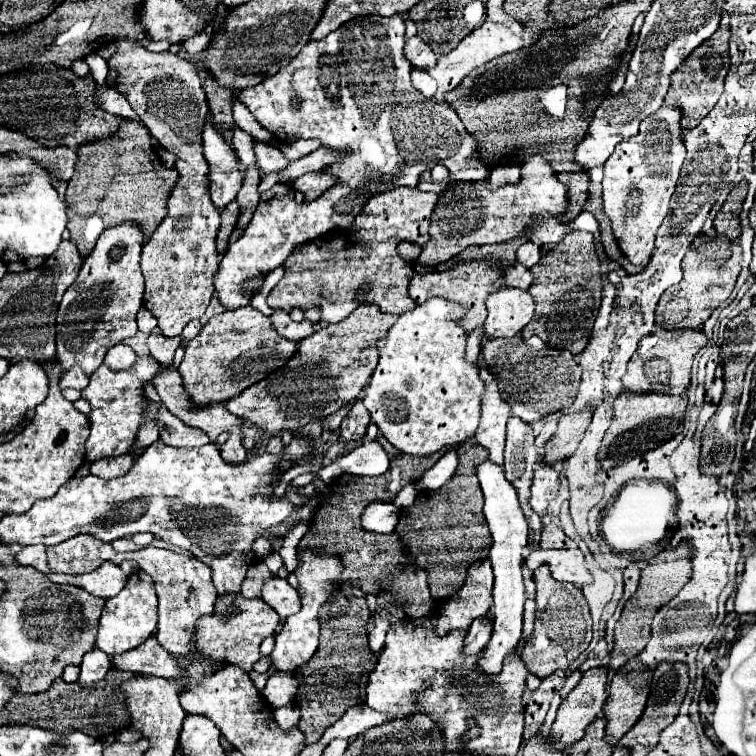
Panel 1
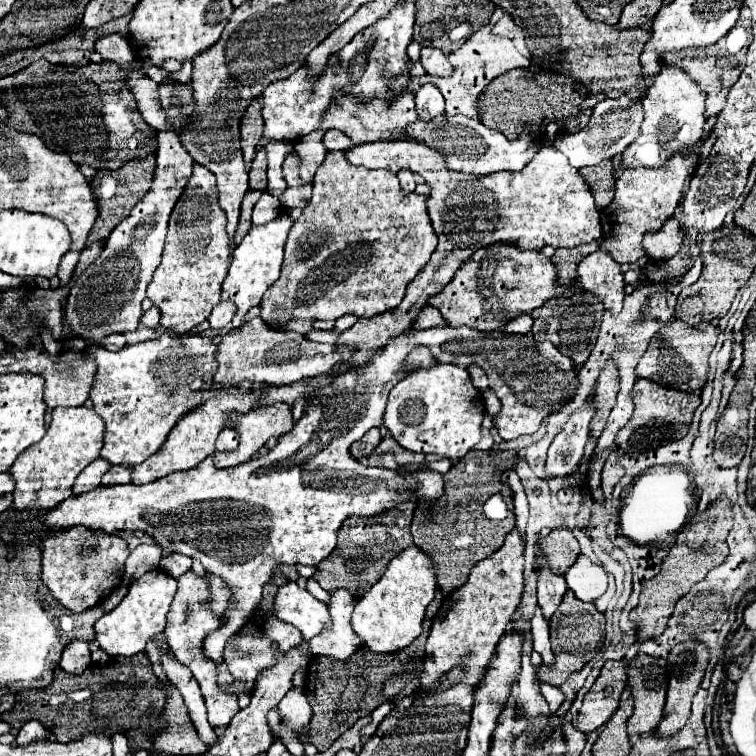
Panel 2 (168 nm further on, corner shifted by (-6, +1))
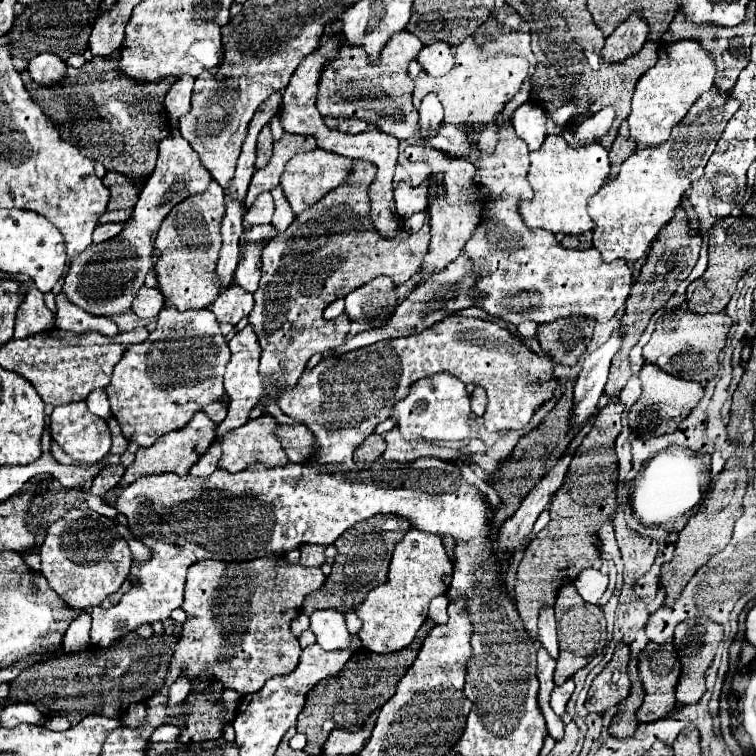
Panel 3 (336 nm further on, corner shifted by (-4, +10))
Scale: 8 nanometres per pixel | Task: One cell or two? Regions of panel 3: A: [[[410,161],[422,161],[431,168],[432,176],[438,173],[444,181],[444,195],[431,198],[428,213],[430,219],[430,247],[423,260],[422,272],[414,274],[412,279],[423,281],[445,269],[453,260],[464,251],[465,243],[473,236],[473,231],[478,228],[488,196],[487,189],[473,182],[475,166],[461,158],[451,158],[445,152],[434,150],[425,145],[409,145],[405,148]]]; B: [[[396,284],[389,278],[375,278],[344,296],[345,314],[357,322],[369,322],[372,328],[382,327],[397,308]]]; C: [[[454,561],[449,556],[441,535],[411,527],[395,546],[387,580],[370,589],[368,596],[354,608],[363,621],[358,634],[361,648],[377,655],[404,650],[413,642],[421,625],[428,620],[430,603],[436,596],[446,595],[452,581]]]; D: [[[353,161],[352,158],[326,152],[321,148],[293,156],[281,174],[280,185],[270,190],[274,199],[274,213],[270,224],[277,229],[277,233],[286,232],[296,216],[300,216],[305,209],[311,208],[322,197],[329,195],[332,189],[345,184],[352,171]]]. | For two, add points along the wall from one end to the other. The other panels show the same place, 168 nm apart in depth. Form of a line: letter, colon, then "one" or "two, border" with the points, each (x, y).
A: one
B: one
C: one
D: two, border (280, 185), (279, 187), (284, 198), (295, 216)

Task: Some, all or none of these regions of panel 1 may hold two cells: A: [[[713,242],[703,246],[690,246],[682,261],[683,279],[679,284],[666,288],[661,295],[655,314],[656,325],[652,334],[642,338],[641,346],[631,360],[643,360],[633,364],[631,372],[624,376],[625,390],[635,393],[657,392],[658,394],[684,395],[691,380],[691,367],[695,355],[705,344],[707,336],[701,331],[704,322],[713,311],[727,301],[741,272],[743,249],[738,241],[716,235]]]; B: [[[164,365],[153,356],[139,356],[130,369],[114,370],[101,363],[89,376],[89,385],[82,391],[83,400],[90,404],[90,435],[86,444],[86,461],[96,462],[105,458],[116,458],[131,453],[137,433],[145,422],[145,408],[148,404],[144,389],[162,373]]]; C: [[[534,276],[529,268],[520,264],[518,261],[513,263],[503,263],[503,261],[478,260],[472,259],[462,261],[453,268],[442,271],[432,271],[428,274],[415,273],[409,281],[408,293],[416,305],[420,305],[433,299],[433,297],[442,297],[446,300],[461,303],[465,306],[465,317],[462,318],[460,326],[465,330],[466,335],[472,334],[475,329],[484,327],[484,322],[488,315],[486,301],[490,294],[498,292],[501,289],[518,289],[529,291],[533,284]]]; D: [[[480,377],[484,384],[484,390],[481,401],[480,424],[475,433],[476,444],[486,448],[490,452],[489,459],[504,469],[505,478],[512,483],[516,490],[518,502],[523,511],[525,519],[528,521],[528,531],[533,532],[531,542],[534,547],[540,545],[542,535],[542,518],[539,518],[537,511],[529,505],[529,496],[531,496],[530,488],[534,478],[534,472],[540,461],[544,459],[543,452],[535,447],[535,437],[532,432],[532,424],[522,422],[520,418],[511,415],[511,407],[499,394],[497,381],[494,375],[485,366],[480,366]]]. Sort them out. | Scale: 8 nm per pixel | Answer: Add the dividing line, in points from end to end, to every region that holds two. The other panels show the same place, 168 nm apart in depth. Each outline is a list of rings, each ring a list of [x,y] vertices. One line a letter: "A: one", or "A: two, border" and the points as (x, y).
A: two, border (657, 326), (667, 329), (700, 326)
B: one
C: one
D: two, border (511, 415), (505, 425), (504, 468)

